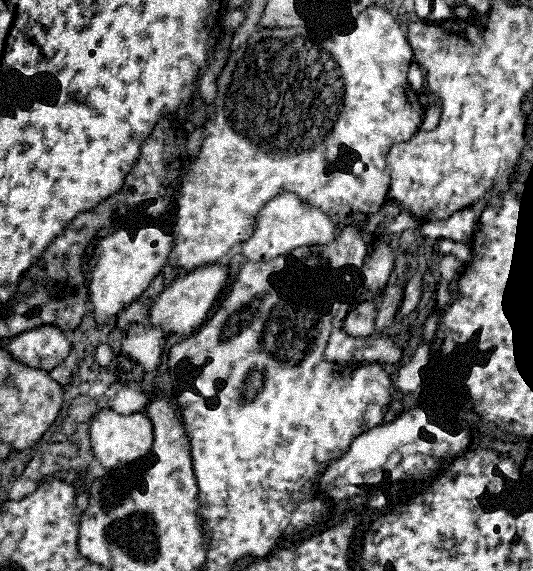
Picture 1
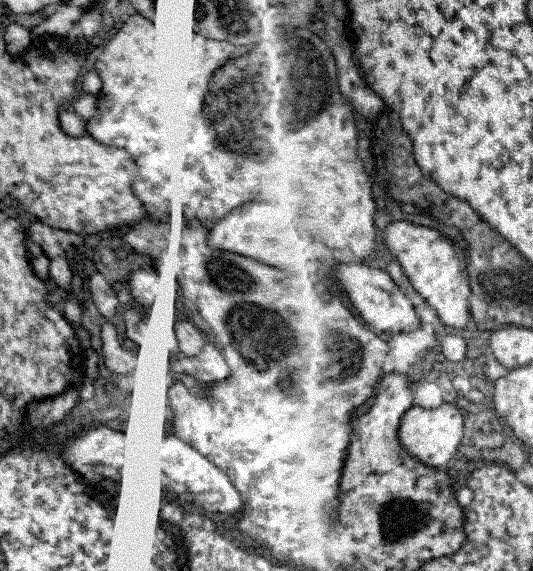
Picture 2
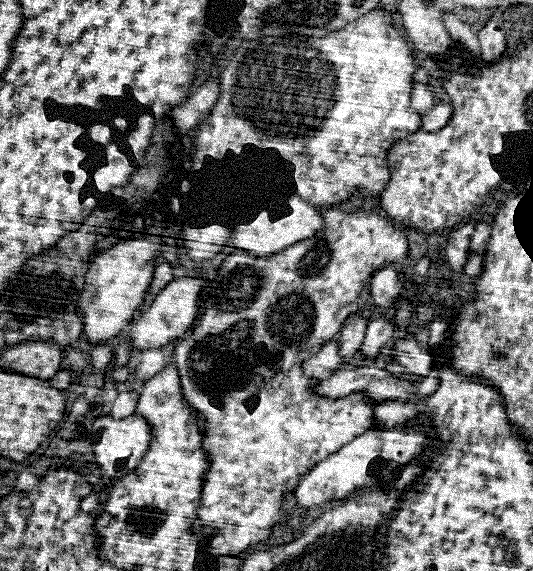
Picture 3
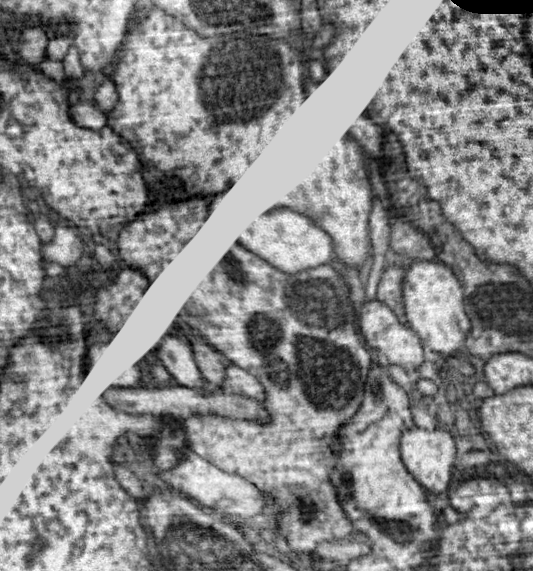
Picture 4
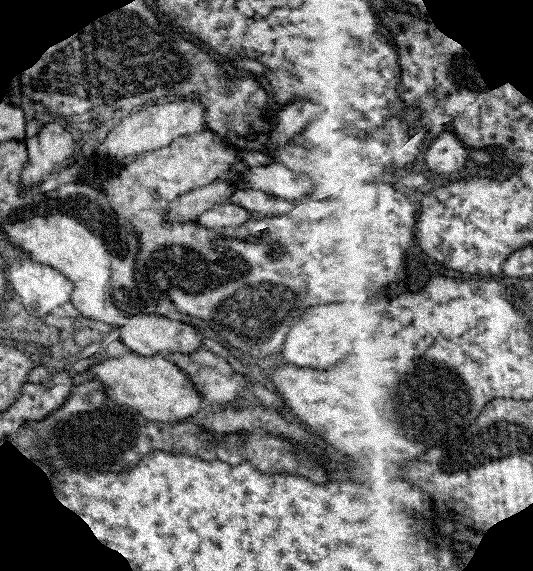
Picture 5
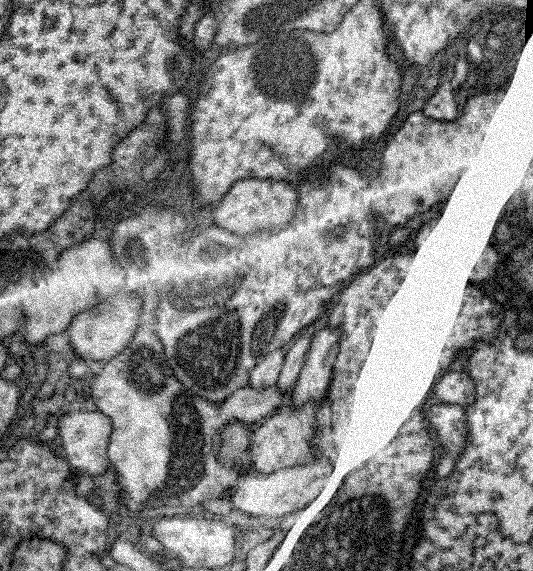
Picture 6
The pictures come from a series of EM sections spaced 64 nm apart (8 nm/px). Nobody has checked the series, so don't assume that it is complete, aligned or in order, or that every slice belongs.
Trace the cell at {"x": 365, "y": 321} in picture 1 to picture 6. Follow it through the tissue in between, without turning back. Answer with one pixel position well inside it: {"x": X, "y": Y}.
{"x": 293, "y": 361}

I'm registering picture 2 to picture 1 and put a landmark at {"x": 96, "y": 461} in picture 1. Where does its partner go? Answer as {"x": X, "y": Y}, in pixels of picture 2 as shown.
{"x": 455, "y": 453}

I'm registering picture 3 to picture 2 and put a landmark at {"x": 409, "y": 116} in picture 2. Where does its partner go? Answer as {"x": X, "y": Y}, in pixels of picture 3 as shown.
{"x": 143, "y": 124}

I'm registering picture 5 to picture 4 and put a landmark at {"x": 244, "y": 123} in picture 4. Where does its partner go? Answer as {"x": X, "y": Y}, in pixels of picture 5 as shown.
{"x": 390, "y": 371}

